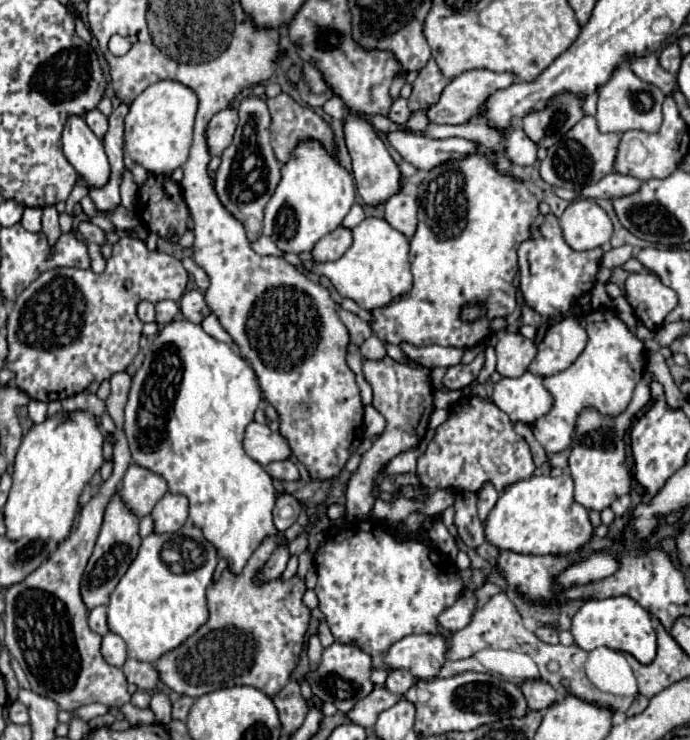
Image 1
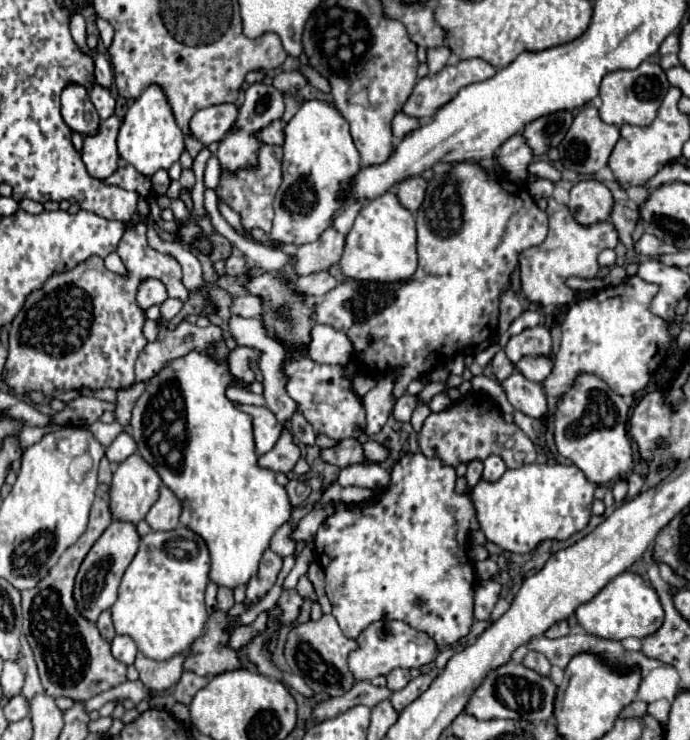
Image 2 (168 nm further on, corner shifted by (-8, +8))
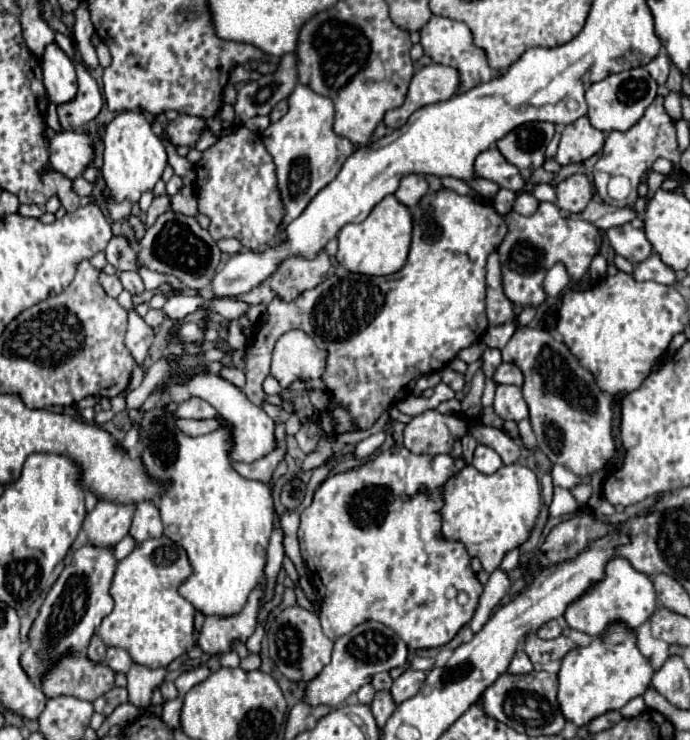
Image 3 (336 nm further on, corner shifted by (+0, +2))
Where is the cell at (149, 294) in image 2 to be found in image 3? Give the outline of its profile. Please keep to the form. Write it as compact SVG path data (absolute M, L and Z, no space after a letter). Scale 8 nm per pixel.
M121 271L121 273L119 273L119 279L121 279L123 287L125 287L129 293L141 293L141 291L145 289L141 277L137 275L137 271Z

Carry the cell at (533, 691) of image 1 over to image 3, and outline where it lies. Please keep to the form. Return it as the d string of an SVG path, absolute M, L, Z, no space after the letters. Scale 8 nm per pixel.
M517 651L507 671L509 671L509 673L513 673L513 675L521 675L521 673L529 673L529 671L533 671L533 663L529 661L529 657L527 657L527 655L523 653L523 651Z

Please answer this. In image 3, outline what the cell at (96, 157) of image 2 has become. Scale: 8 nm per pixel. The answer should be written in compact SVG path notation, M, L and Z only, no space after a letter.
M45 125L45 141L49 141L49 167L69 179L79 177L93 161L93 145L83 131L55 133Z

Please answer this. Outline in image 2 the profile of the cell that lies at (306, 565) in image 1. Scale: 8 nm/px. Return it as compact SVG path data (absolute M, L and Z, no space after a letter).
M302 576L297 585L296 585L297 592L304 598L308 598L312 601L317 601L318 597L317 594L311 584L311 582L308 580L307 576Z

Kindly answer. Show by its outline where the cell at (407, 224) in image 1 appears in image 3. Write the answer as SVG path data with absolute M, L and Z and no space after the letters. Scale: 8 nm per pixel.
M411 173L409 177L403 177L403 179L401 179L401 185L399 185L395 197L397 197L403 205L413 207L413 205L417 205L417 201L427 193L427 187L429 187L429 183L427 183L425 177L421 177L421 175L417 175L417 173Z

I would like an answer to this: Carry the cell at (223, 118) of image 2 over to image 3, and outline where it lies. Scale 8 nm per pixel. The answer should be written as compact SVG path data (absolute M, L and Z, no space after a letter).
M179 115L167 123L167 135L173 145L195 145L205 127L205 121L191 115Z

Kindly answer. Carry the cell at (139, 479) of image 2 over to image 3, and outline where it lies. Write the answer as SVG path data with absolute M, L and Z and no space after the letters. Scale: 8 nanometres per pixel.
M99 501L97 507L87 513L83 531L87 541L95 547L115 547L131 527L135 505L117 505L111 501Z

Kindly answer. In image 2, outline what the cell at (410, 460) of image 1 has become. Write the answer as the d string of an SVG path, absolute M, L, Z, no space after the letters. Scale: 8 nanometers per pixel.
M419 403L417 405L417 409L413 411L413 417L411 417L411 425L413 425L413 429L419 433L421 431L421 427L423 427L423 423L425 423L425 419L431 415L431 411L429 411L429 407L425 405L425 403Z

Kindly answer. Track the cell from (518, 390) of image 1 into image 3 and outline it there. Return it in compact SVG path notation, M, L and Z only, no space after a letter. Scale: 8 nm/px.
M497 385L495 393L495 403L493 403L495 413L501 419L511 419L511 421L521 421L527 417L527 403L521 395L521 389L515 385Z

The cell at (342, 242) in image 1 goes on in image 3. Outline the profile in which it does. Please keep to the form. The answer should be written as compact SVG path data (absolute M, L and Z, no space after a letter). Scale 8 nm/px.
M321 251L311 261L301 257L289 257L273 273L273 277L269 279L269 287L279 299L295 301L303 291L319 285L325 273L329 271L329 267L331 261L325 251Z

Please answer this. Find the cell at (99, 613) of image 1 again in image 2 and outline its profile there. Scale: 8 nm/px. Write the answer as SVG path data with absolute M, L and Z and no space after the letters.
M105 609L105 611L99 615L99 619L97 619L97 629L101 631L101 635L103 635L107 641L111 641L111 639L115 637L115 629L113 629L113 621L111 621L109 609Z

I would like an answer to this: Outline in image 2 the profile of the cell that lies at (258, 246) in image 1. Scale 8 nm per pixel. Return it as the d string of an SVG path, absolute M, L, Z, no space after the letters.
M263 145L259 153L259 167L239 171L235 175L221 175L221 183L217 189L217 195L227 201L235 211L241 213L241 223L247 231L261 229L265 233L271 231L271 219L273 219L273 197L281 185L281 157L283 149L273 145Z

